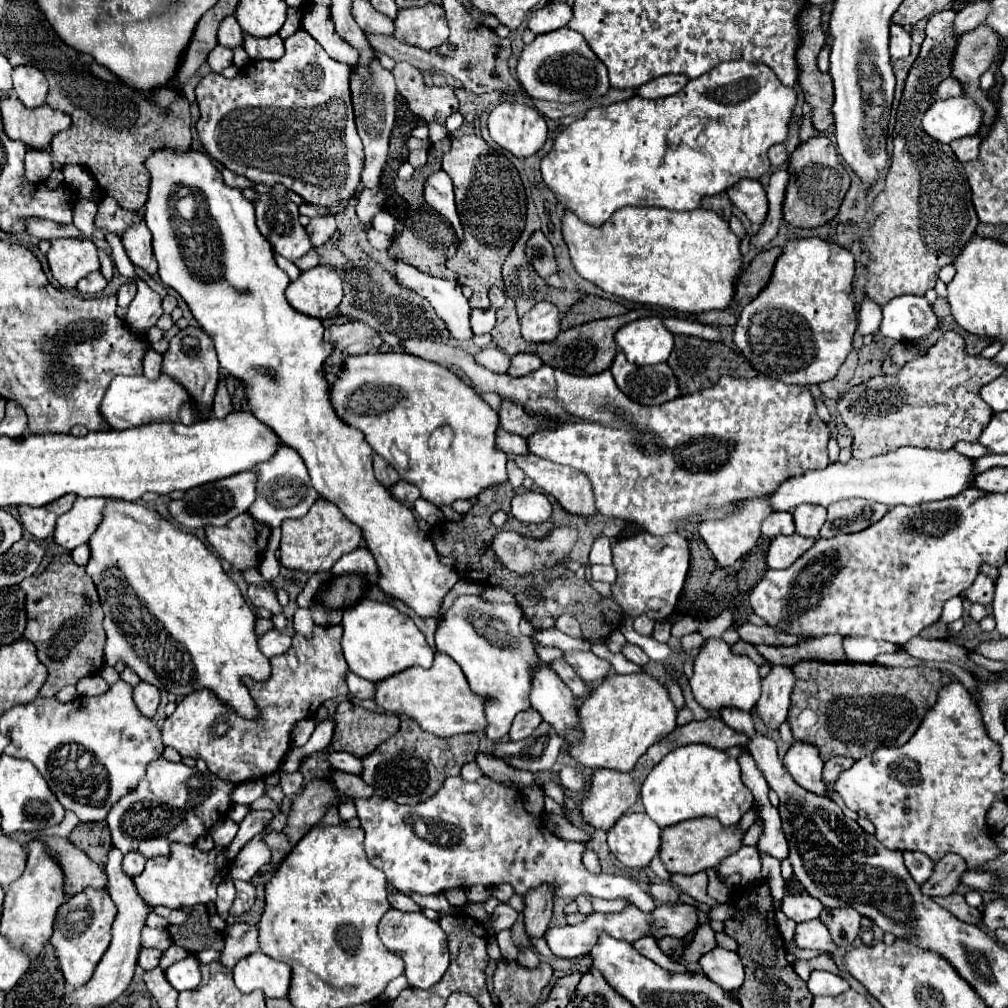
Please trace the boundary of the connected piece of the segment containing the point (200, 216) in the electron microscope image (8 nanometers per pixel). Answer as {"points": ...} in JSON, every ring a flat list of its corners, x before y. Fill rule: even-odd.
{"points":[[172,148,154,150,144,166,150,172,144,220,152,232,152,248,158,260,160,280,186,300,200,328,212,338,220,366,244,386,250,412,270,426,286,446,298,450,308,466,316,492,336,504,350,522,362,528,366,546,380,568,380,590,400,598,422,618,440,614,440,604,448,590,458,582,458,574,454,568,444,566,434,544,424,540,424,534,420,536,410,508,396,500,376,480,372,470,372,448,366,444,362,432,338,418,330,402,330,384,322,370,324,360,334,352,334,342,324,340,324,326,318,318,304,316,286,302,284,290,290,284,290,278,278,268,272,244,260,234,252,202,242,194,242,188,226,186,212,158,200,150,188,150,182,154],[258,368,266,368,268,374,256,374]]}

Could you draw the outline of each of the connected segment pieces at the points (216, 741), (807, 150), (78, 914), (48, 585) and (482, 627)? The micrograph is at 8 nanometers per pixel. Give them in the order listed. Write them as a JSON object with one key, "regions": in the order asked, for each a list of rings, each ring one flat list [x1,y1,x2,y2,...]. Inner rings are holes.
{"regions":[[[342,625,312,628,312,636,294,635,290,650,282,656,270,658,272,676,260,682,260,696,252,696,256,706,260,706,258,720,244,720,220,702,210,690,202,688,178,702,174,714,164,720,162,740,180,752,180,756,190,756,194,760,204,760,208,770,226,782,240,784,246,780,258,780,276,772,292,744,292,730,302,718,316,716,316,710,330,698,346,696,346,674,348,666,340,648]],[[816,136,798,146,790,156,788,170,790,182,784,200,784,220,798,228,816,228,830,222,838,214,840,204,850,186,848,168,836,154,836,148,832,146,830,138]],[[84,888,82,892,74,894,66,904,58,908,54,934,50,938,52,946,56,948,56,956,60,960,62,974,72,988,84,986,94,972,94,966,100,962,106,946,110,946,110,928,116,918,116,906,106,890]],[[68,554,56,556,42,574,24,578,18,586,26,592,28,624,22,638,36,646,38,660,48,668,48,678,40,688,40,696,56,696,64,686,100,672,106,642,102,630,104,614,96,586,86,574,86,568,74,564]],[[456,596,454,604,442,614,442,622,438,622,436,628,436,650,452,656,464,676,470,682,470,688,476,694,490,696,490,702,486,704,486,718,488,718,488,728,486,736,494,742,502,740,510,732,510,724,514,716,526,708,530,708,530,674,532,668,538,664,538,654,534,650,534,642,530,638,522,638,518,630,518,622,522,620,522,610,516,604,498,604,498,602,488,602,482,600,480,596]]]}

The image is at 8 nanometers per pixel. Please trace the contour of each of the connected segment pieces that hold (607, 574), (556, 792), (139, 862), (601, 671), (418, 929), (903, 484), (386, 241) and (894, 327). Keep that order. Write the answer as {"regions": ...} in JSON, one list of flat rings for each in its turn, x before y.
{"regions":[[[592,566,592,580,598,582,614,582,616,580,616,570,614,566]],[[546,782,544,784,544,792,554,798,562,808,564,808,564,788,558,784,558,782]],[[126,854,126,856,124,856,124,862,122,862,122,870,124,870,130,878,134,878,134,876,142,874,144,864,146,864,146,858,142,858,142,854]],[[584,650,564,652,564,660,578,672,582,680,588,680,588,682,600,682,610,672,610,664,606,660,600,660,590,650,588,652]],[[390,908,378,924,378,936,392,954,404,960,406,964,404,976,408,978,408,984,414,988,422,988,422,990,432,988,436,982,440,982,440,978,448,970,450,956,448,956,446,934,438,922,428,920,420,912,402,912,402,910]],[[902,446,900,450,892,450,868,460,850,458,848,462,828,464,822,470,806,470,800,476,784,480,776,490,768,492,764,498,768,506,776,512,792,512,796,506,806,502,830,506,832,502,846,498,866,498,882,502,888,508,894,508,898,504,918,506,924,502,958,496,964,488,972,484,972,464,972,458,966,458,956,450,936,452,928,448]],[[370,228,370,230,368,230,368,242,370,242,374,248,378,248,378,250,386,250,392,240,390,240,390,236,386,236,386,234]],[[898,296,884,308,880,334,894,340,914,340,936,330,936,316,924,296]]]}

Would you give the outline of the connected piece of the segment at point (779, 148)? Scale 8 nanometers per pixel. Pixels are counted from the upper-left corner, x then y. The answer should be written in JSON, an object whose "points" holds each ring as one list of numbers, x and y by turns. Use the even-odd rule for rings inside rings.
{"points":[[774,144,774,146,768,150,768,158,770,158,772,166,776,166,776,168,784,166,784,162,788,160,788,152,786,152,784,144]]}

